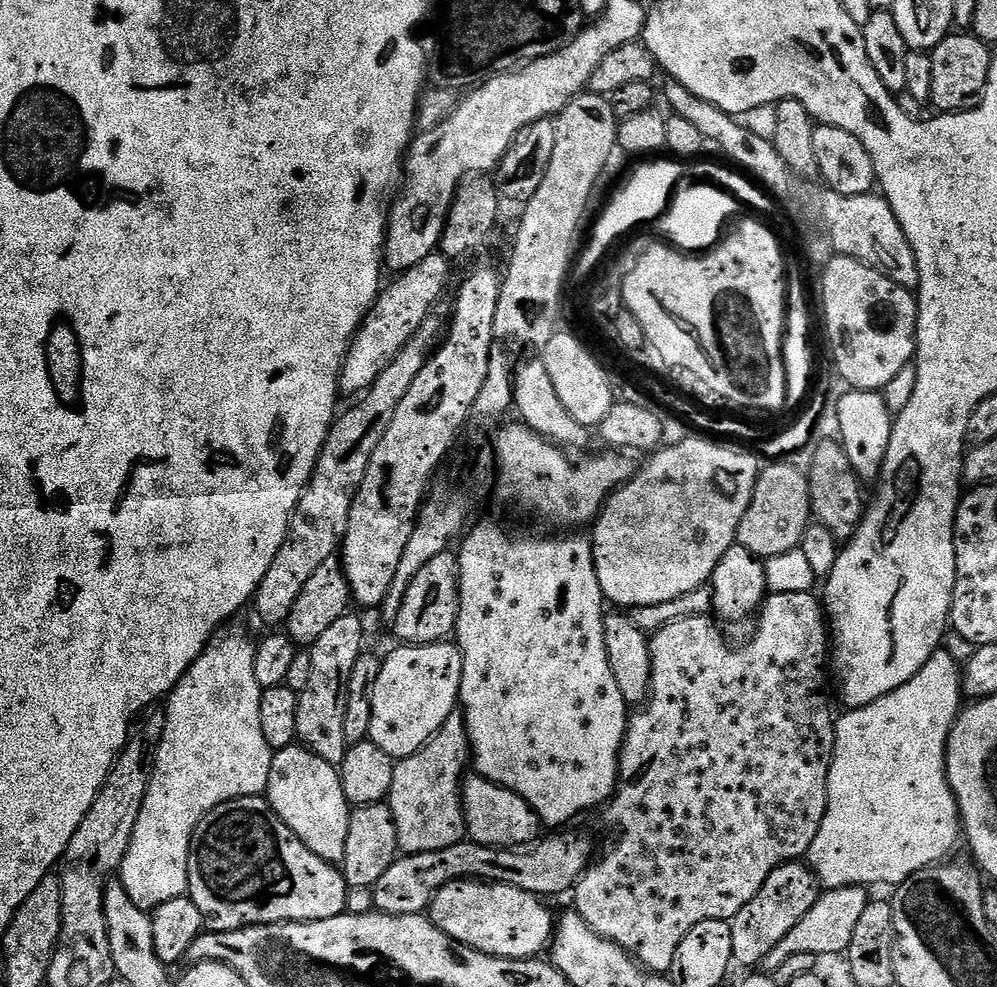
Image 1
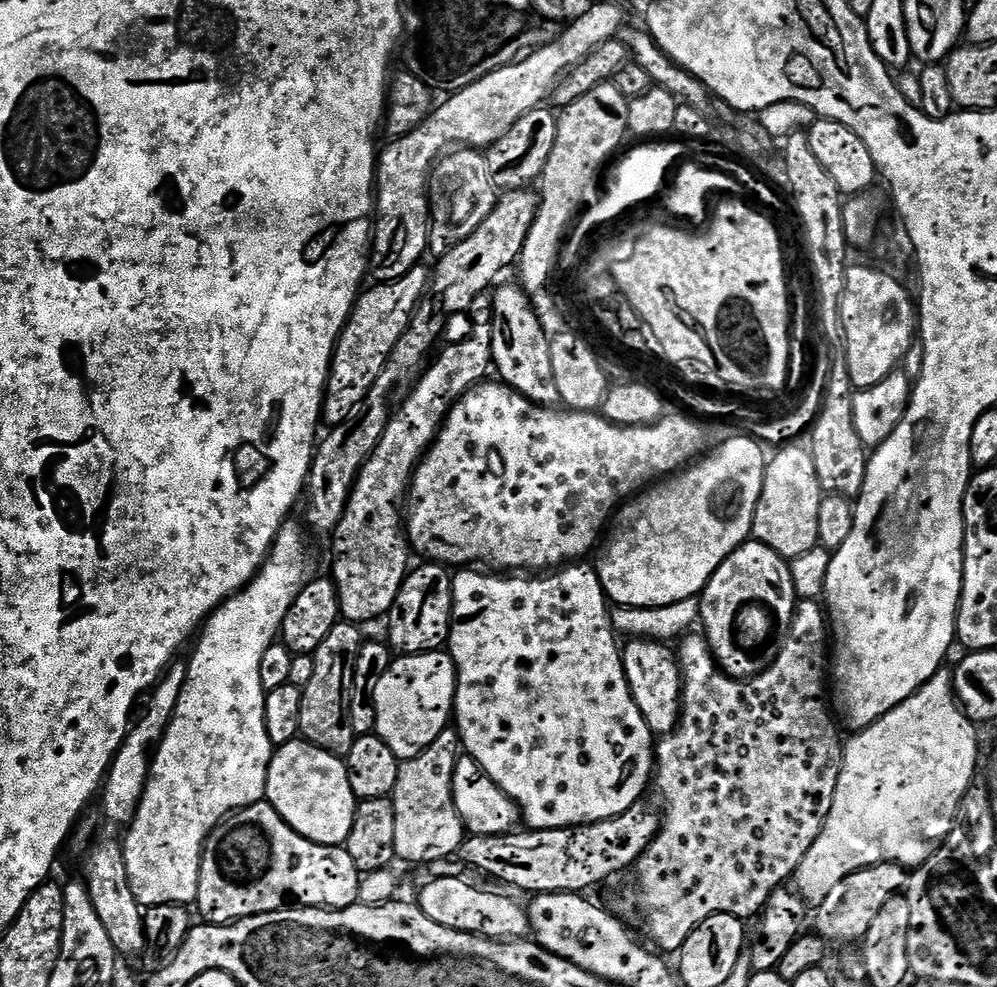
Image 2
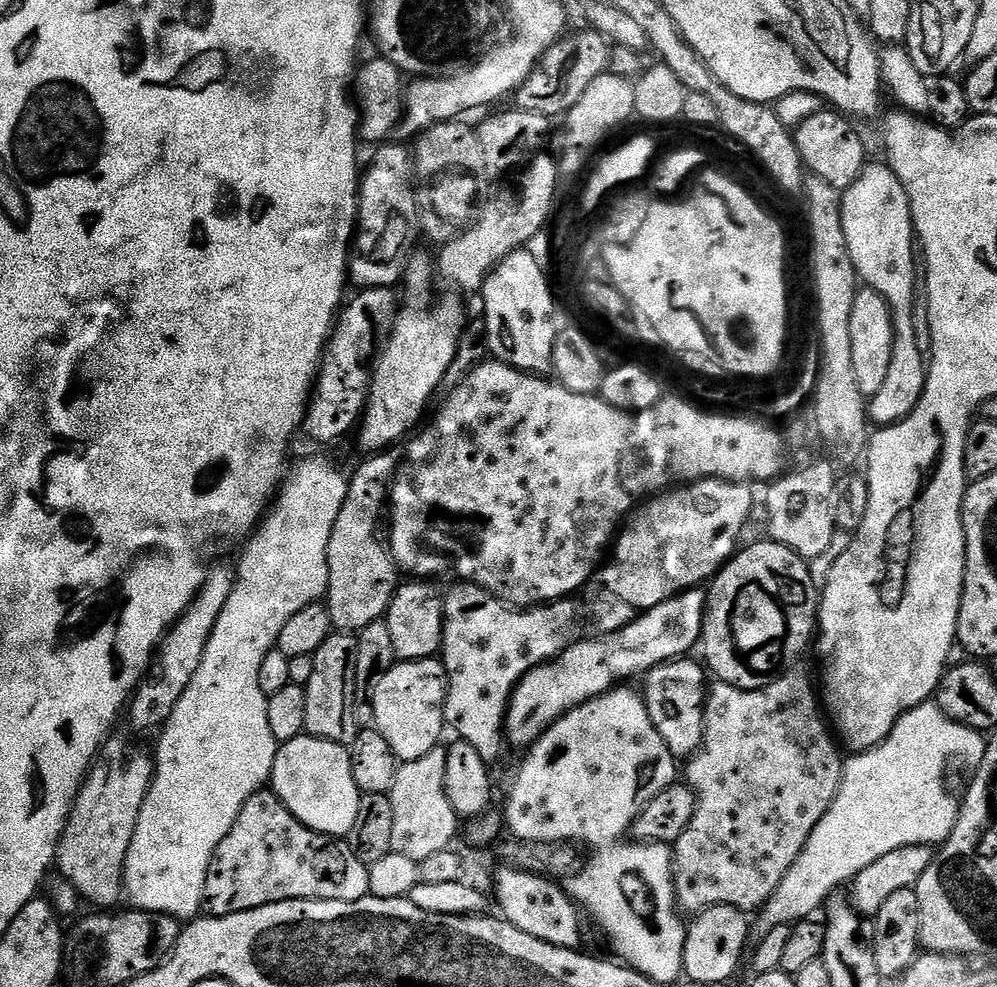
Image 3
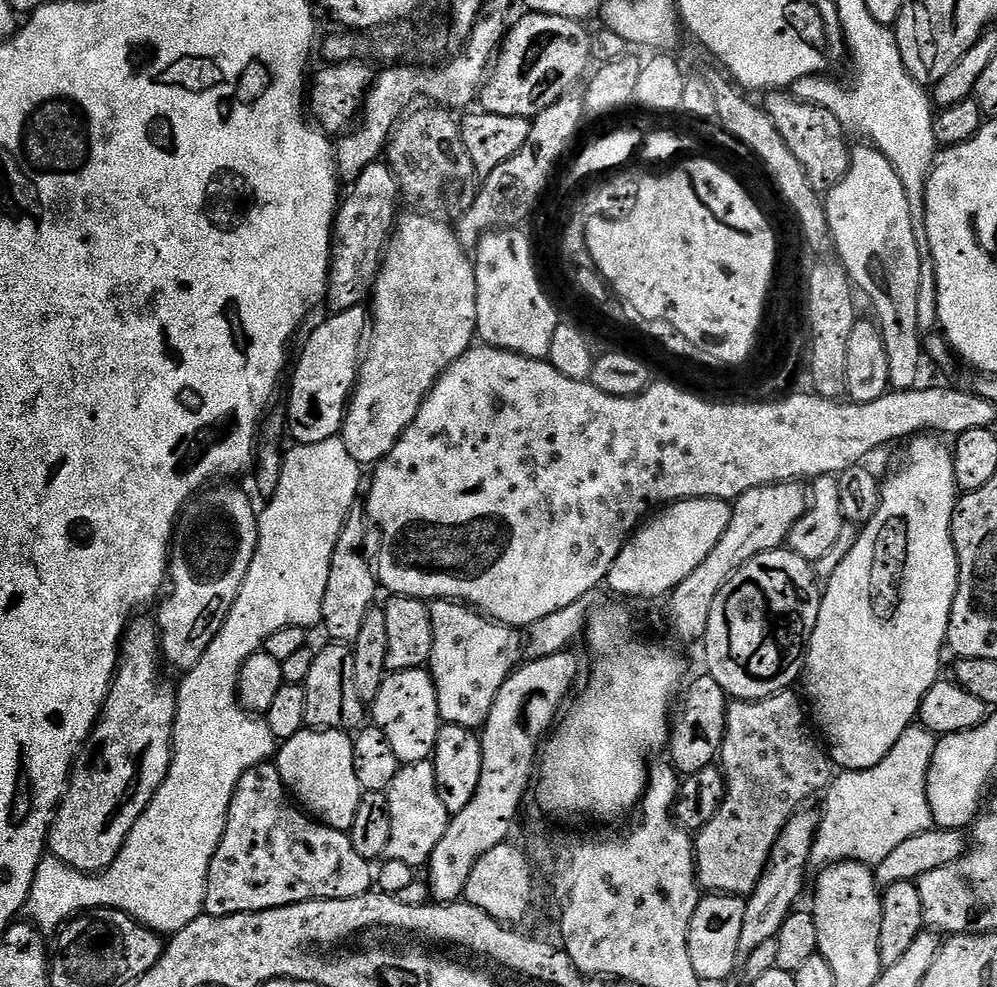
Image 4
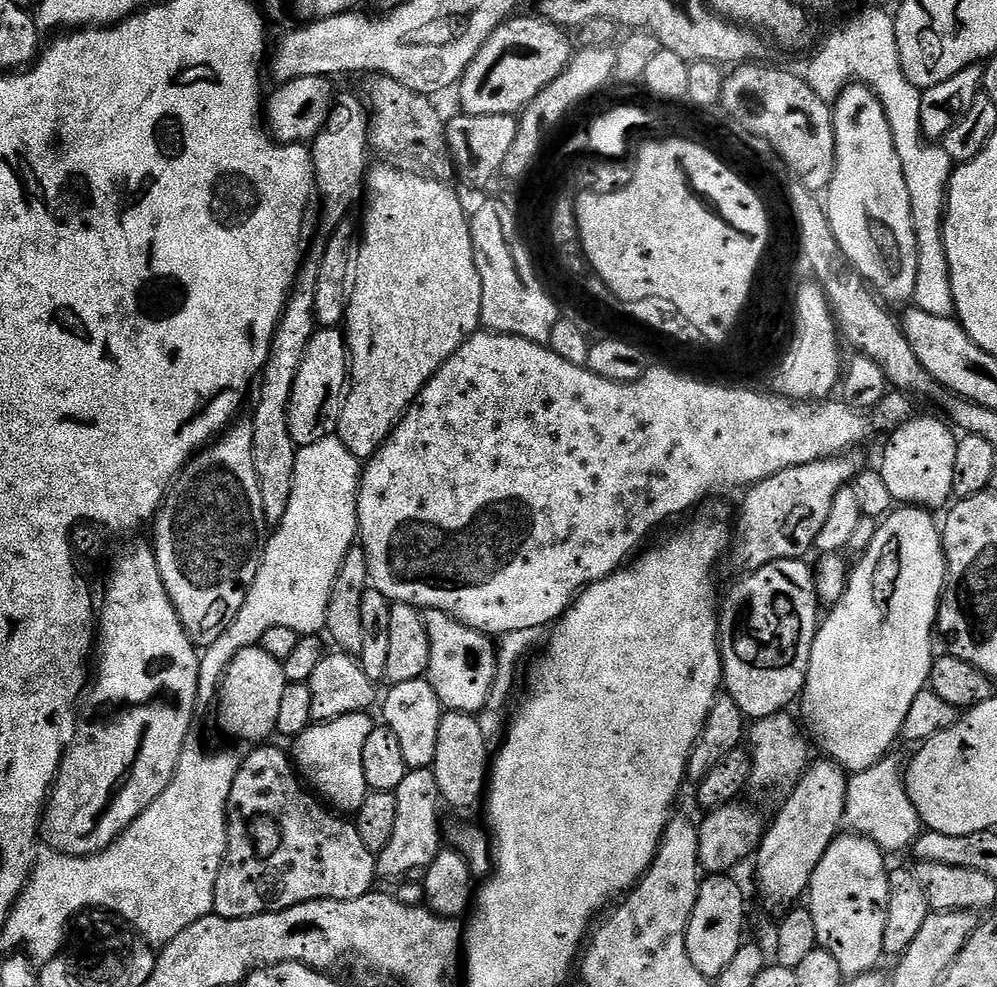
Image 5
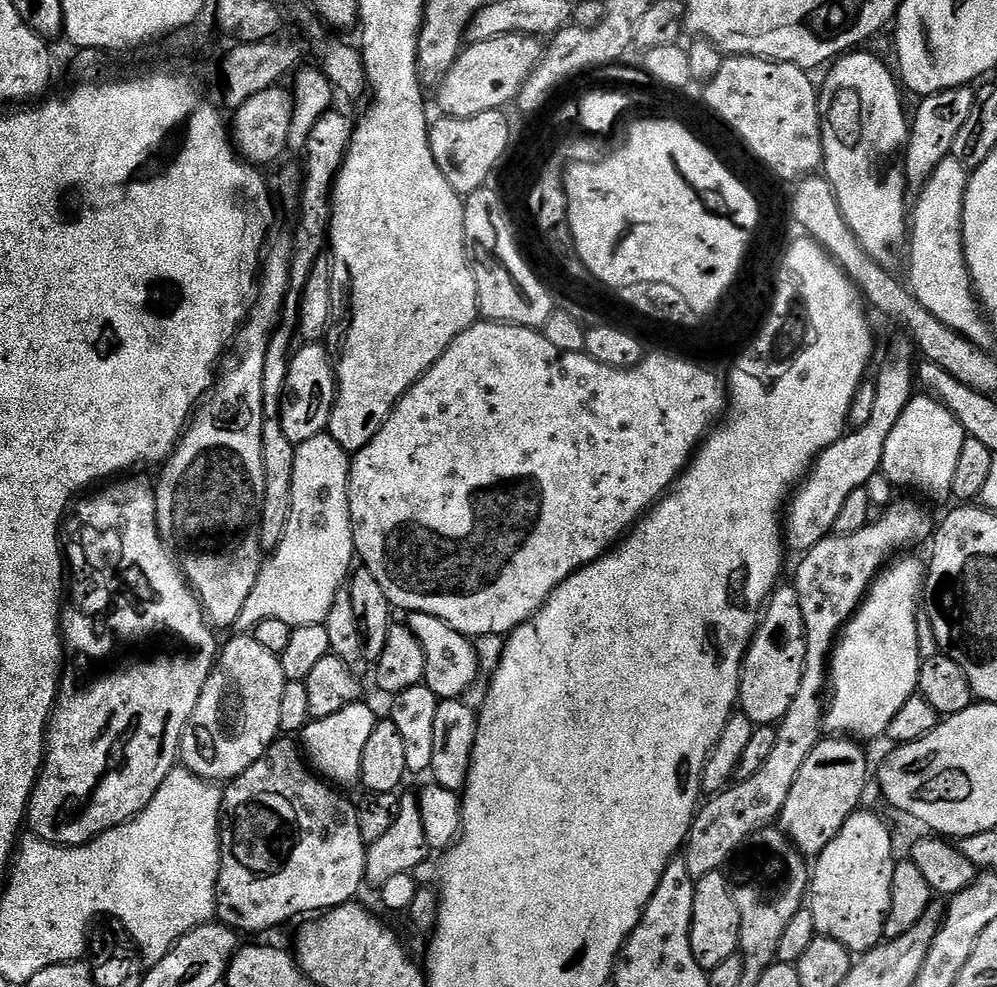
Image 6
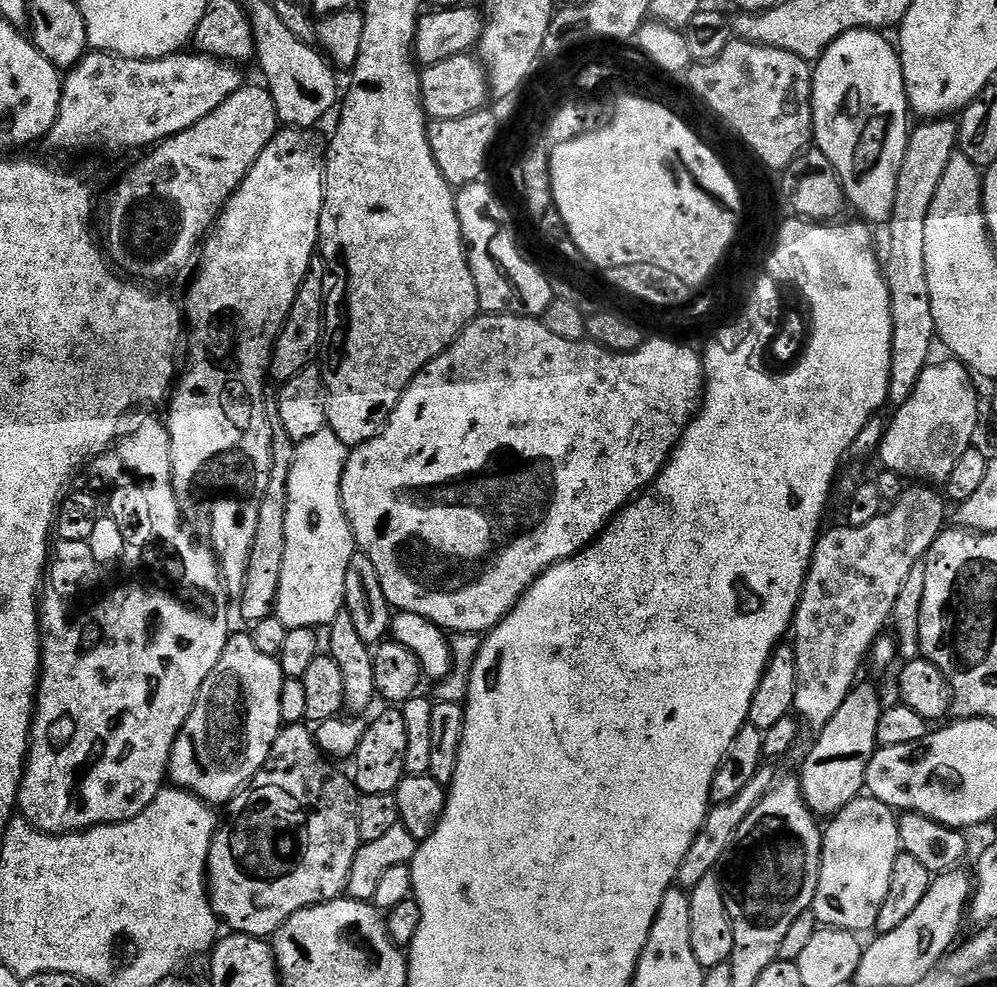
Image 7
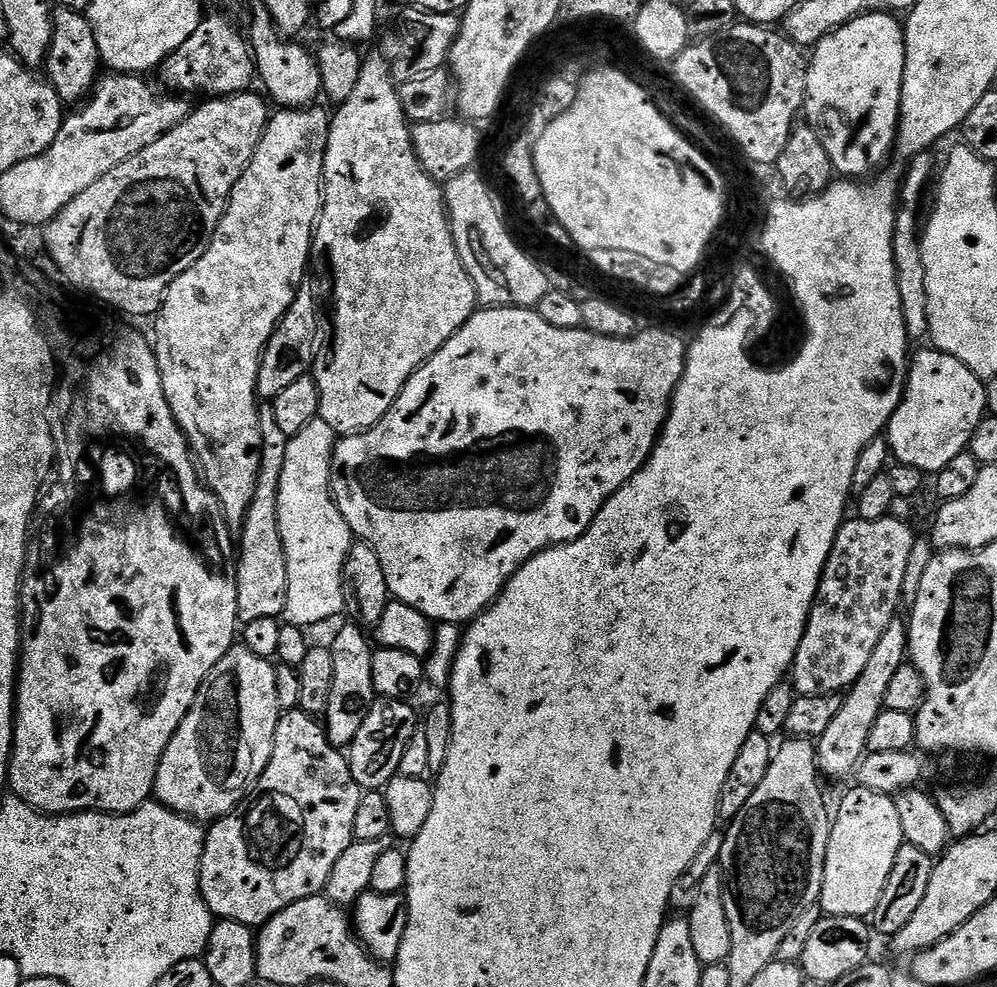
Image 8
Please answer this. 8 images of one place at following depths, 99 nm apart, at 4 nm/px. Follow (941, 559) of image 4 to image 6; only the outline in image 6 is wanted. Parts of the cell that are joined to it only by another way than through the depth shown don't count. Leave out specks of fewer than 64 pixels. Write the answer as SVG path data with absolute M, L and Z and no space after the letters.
M904 554L901 555L899 558L893 559L891 563L889 563L887 567L885 567L884 571L881 572L880 575L876 577L876 581L872 583L872 589L869 590L867 596L865 596L863 602L860 604L860 608L856 612L856 615L853 616L852 619L849 620L848 623L844 625L837 639L836 646L835 648L832 649L832 658L830 661L830 699L827 701L826 704L826 711L824 713L824 726L829 733L835 734L837 737L842 738L848 735L849 737L855 738L857 741L860 742L867 742L866 740L872 740L875 738L875 736L883 737L885 733L887 733L888 727L890 726L890 722L894 722L894 714L898 714L898 710L902 710L902 705L905 704L906 698L910 698L911 696L917 695L918 689L920 687L920 665L922 661L920 659L920 654L919 654L918 626L916 625L916 616L917 613L920 612L922 608L921 600L922 600L922 593L924 590L924 582L926 579L926 564L923 559L919 560L918 557L912 555L916 555L916 554Z

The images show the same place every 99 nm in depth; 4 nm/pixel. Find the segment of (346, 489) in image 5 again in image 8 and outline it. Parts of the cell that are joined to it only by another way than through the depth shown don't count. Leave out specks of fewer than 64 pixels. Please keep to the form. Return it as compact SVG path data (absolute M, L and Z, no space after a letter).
M316 419L296 436L289 439L286 446L286 462L282 466L282 478L278 490L278 522L282 534L282 546L286 554L286 606L283 619L289 625L304 629L311 623L321 622L331 615L345 611L344 606L344 563L351 550L354 537L346 518L338 510L332 498L332 451L336 448L338 433L326 422Z

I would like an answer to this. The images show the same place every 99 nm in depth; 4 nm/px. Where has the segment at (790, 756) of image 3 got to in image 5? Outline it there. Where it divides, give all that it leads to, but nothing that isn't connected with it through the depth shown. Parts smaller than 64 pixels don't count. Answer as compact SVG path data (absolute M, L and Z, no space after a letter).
M782 711L772 717L762 718L755 721L746 732L752 760L752 772L748 776L747 783L751 790L753 788L756 791L756 796L760 800L785 801L799 786L799 780L803 778L810 765L809 737L802 731L798 720L796 725L795 718L788 715L790 714L787 711Z

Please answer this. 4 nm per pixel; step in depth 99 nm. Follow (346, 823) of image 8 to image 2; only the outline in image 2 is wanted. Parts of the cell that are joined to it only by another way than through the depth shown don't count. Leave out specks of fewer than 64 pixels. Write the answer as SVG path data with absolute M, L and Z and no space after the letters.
M267 802L241 808L223 825L222 830L209 839L200 859L200 881L195 907L200 907L203 919L209 924L230 924L258 914L270 914L279 908L299 905L302 908L348 908L359 901L362 873L347 847L331 848L315 844L297 834Z

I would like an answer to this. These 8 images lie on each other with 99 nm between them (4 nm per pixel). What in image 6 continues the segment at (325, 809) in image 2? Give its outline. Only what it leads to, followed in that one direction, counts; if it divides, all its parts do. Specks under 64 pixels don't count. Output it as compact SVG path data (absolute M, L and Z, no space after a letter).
M364 703L342 706L342 710L338 710L338 714L330 714L330 718L311 719L304 731L299 733L298 740L307 763L333 785L360 784L362 750L366 750L366 742L370 739L370 734L374 734L374 726L378 723L375 710Z

